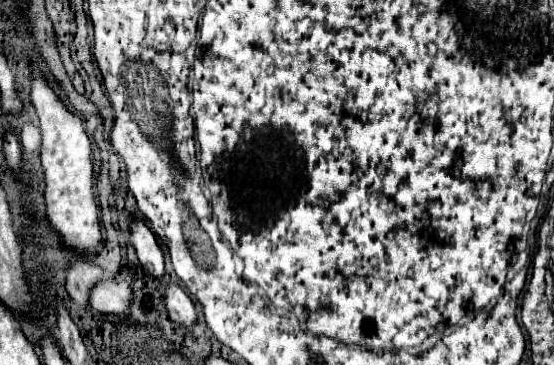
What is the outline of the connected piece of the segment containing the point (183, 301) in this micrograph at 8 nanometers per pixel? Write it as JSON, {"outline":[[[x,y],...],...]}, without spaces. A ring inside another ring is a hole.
{"outline":[[[174,281],[168,283],[166,293],[164,293],[164,305],[166,305],[170,321],[180,323],[180,325],[194,325],[196,307],[178,283],[174,283]]]}

